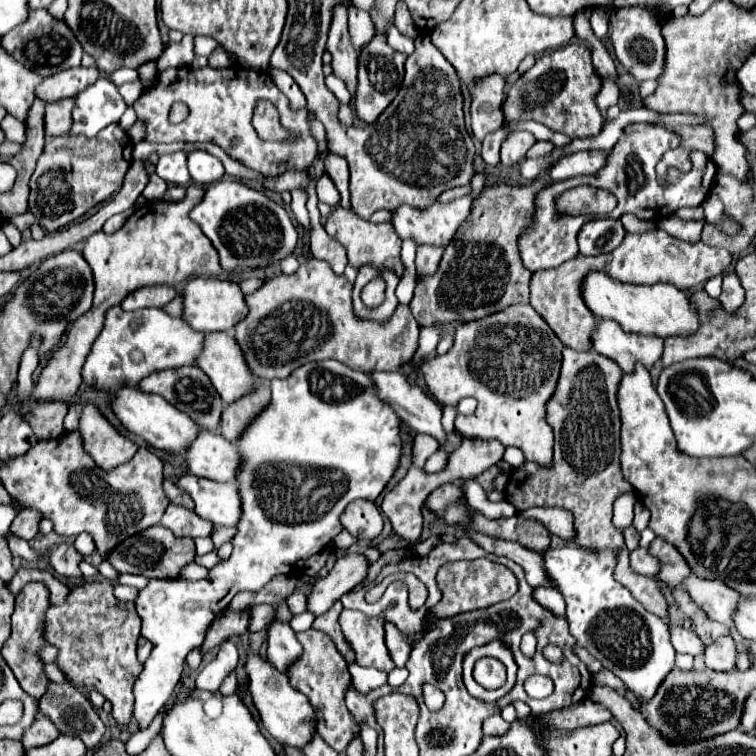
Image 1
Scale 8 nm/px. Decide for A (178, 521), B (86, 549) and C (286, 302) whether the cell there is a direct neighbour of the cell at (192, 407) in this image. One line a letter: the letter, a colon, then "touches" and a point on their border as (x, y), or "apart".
A: apart
B: apart
C: apart

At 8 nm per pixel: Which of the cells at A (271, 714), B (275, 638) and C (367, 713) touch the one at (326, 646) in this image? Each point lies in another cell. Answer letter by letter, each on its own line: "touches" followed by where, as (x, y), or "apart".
A: touches (308, 700)
B: touches (300, 657)
C: touches (350, 710)

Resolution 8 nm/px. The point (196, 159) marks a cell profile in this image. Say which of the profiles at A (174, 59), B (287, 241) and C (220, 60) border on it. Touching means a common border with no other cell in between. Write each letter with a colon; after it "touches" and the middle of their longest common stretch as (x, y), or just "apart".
A: apart
B: touches (216, 181)
C: apart

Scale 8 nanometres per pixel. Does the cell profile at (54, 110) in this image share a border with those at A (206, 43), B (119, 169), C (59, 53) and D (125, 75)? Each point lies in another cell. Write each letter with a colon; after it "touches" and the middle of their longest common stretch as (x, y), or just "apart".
A: apart
B: touches (59, 135)
C: apart
D: apart

